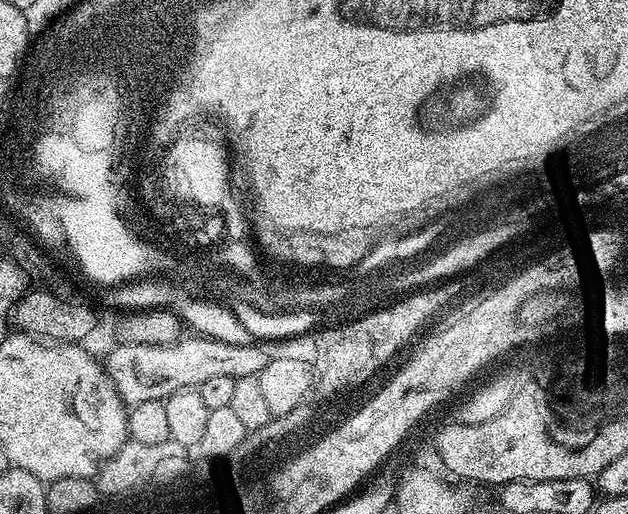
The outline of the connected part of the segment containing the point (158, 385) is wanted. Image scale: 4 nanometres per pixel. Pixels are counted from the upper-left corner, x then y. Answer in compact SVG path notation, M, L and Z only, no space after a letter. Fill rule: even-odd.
M196 335L194 339L181 338L168 345L120 343L104 359L104 368L121 400L128 405L161 401L174 391L197 388L215 376L230 375L236 380L244 376L258 375L274 357L273 351L260 343L230 344L218 339Z

